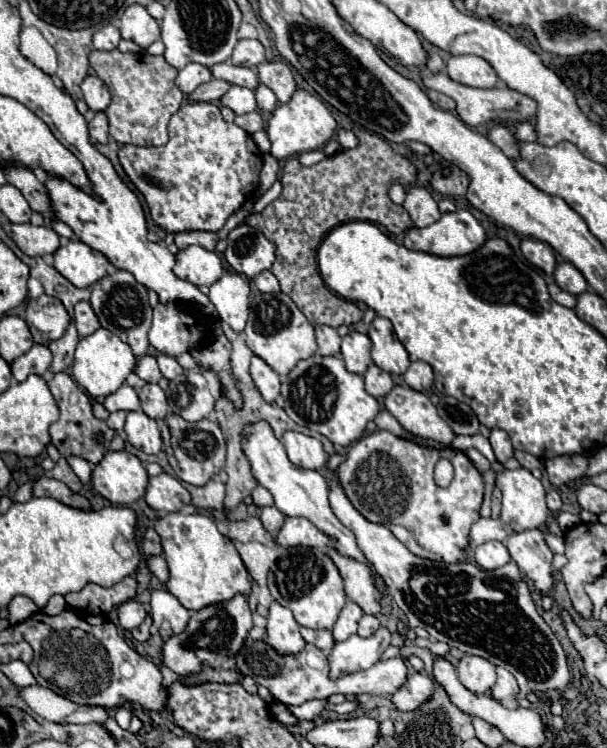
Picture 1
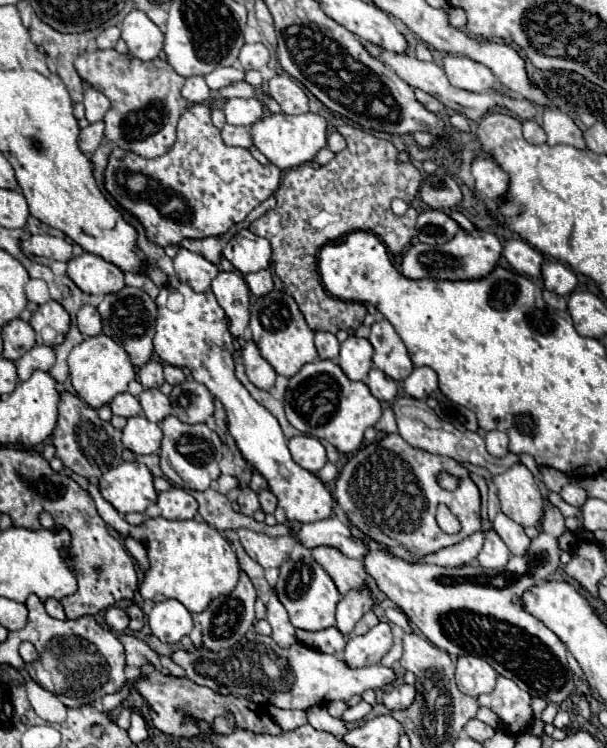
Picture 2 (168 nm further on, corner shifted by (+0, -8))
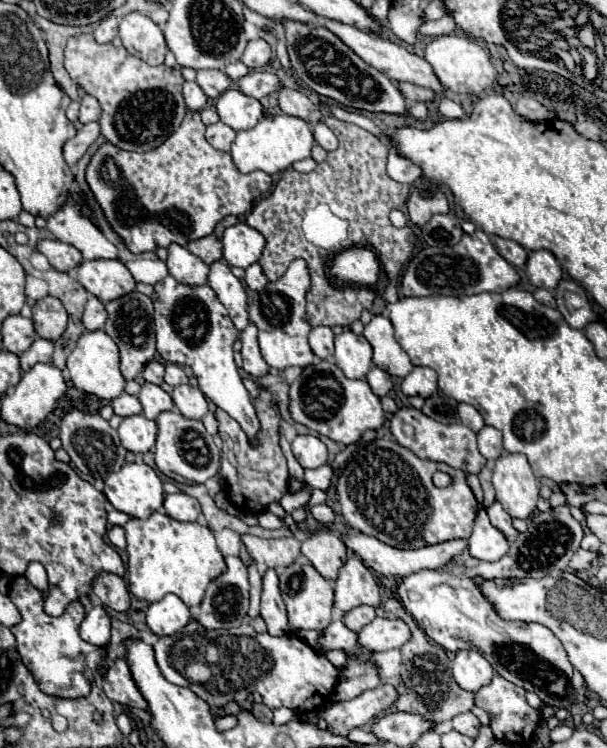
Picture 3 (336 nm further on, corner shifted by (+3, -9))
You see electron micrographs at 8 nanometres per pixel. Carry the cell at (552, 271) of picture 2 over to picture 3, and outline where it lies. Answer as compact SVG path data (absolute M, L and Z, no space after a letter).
M534 251L526 263L526 275L534 287L554 291L562 279L562 269L550 251Z

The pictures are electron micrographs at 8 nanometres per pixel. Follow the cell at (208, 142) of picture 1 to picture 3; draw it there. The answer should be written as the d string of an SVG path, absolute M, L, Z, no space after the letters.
M188 111L184 117L184 123L160 147L148 153L122 151L112 143L104 143L92 155L92 161L86 169L88 185L96 201L102 205L104 215L110 221L112 229L124 239L124 243L130 247L132 253L170 247L170 243L178 243L186 247L190 241L210 235L224 217L246 215L252 203L256 203L260 195L266 195L270 191L272 177L268 173L264 171L240 173L238 167L234 167L232 157L226 151L214 149L206 141L204 133L206 133L206 125L202 123L200 113Z

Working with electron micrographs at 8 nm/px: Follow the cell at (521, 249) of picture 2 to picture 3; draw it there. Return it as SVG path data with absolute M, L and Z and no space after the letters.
M496 237L494 239L496 247L498 247L498 253L514 267L526 267L526 259L528 259L528 251L518 245L516 241L510 241L510 239L502 239L502 237Z

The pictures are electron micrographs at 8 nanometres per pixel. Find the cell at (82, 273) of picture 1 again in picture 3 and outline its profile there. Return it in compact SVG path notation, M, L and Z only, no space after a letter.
M94 259L82 261L78 267L78 283L96 295L102 303L114 301L136 287L134 277L124 263L116 259Z

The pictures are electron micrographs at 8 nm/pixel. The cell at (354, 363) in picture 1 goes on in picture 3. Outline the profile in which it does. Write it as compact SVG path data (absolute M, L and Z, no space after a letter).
M346 329L336 337L334 359L348 379L364 379L372 367L370 343L366 337L354 335L350 329Z

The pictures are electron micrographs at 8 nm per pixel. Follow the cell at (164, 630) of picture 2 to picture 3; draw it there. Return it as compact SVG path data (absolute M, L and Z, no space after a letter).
M166 595L162 601L156 601L146 611L146 625L158 637L174 635L186 623L190 623L190 611L176 595Z

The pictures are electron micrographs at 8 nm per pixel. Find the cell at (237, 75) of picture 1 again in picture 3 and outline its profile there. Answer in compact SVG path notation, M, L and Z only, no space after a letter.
M198 71L196 81L210 99L216 99L232 85L232 79L224 71Z

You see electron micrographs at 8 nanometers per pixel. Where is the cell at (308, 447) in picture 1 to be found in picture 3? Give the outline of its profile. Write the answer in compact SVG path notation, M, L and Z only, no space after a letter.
M298 435L292 441L292 453L304 469L322 467L326 465L326 459L328 459L326 445L314 435Z

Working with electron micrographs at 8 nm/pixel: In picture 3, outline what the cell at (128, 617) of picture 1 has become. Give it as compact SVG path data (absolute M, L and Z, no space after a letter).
M96 605L80 625L80 637L92 645L106 645L110 641L110 615L104 607Z

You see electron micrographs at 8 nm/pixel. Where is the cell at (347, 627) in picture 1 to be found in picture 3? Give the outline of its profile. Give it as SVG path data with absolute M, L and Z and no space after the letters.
M348 553L348 561L344 563L336 579L334 593L336 593L334 605L342 613L348 613L358 605L370 605L370 607L382 605L374 575L354 553Z

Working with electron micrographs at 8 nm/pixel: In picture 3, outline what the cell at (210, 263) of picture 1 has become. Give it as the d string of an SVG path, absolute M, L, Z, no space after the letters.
M172 243L168 247L168 271L170 275L184 285L206 285L206 277L208 277L208 265L202 263L202 259L198 259L196 255L190 255L188 249L184 249L182 245Z

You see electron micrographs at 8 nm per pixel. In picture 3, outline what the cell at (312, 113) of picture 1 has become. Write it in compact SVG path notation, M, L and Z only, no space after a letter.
M280 113L280 115L266 115L258 121L256 127L240 131L232 143L230 155L234 159L234 165L242 173L262 169L270 175L276 175L292 167L296 161L310 157L312 145L314 145L312 127L300 117L290 117L290 115Z

